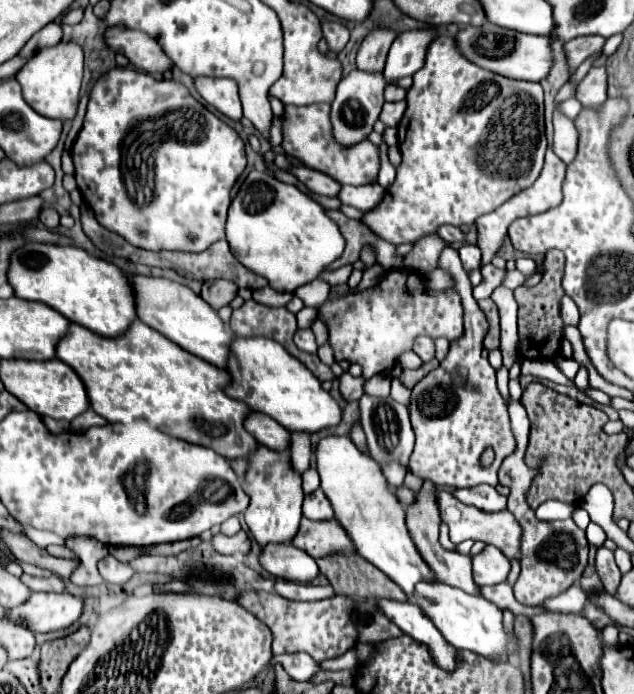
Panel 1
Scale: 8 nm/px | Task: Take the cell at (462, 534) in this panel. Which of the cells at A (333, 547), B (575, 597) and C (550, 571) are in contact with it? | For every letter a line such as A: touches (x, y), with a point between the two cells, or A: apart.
A: apart
B: apart
C: touches (520, 529)

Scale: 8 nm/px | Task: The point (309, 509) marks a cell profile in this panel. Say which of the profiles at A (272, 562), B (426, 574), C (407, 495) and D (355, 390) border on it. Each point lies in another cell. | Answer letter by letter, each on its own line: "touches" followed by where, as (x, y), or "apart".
A: apart
B: touches (328, 501)
C: apart
D: apart

